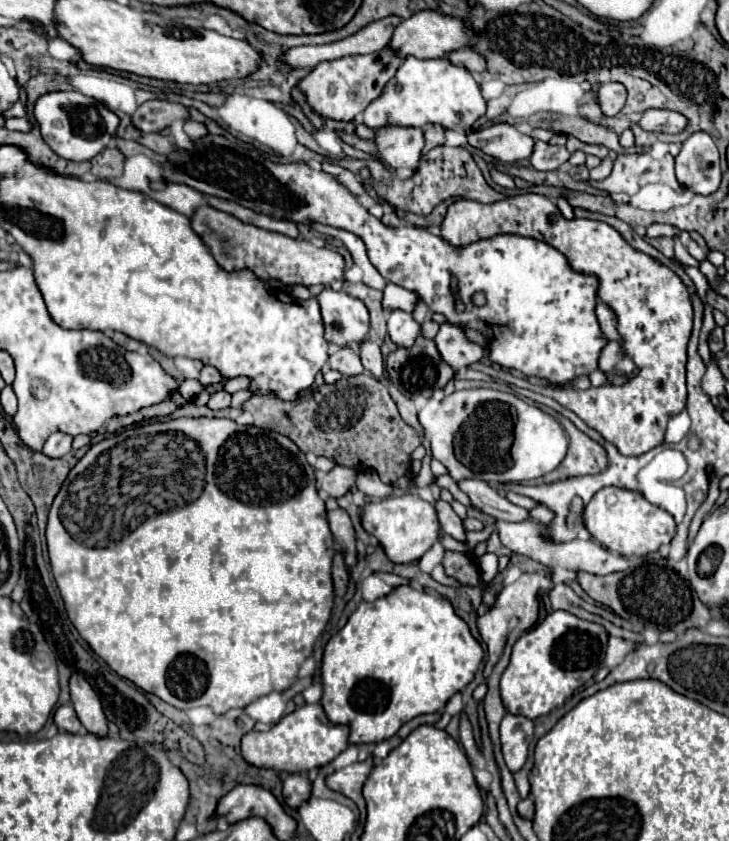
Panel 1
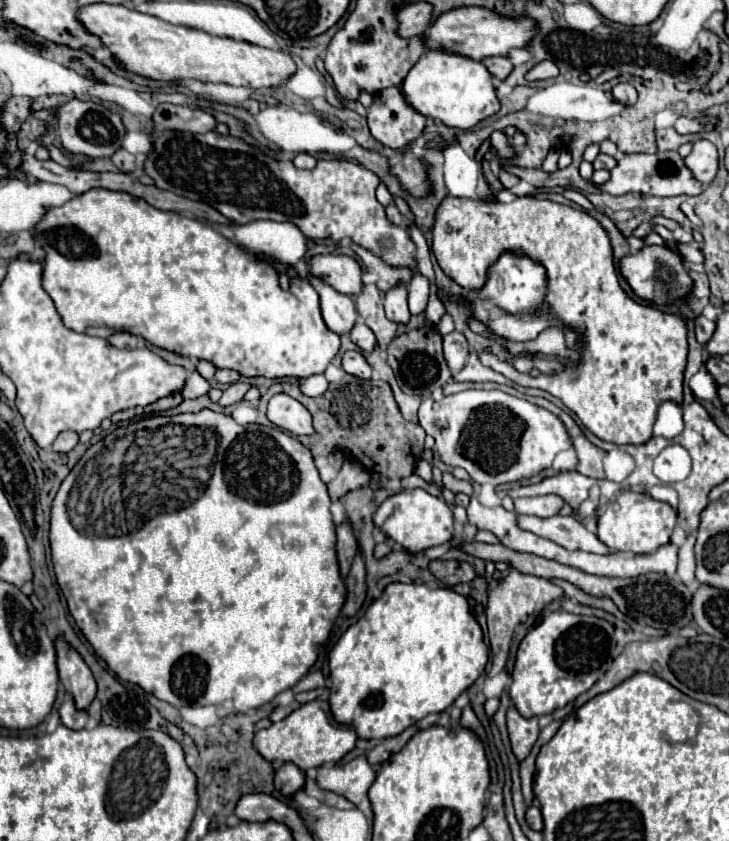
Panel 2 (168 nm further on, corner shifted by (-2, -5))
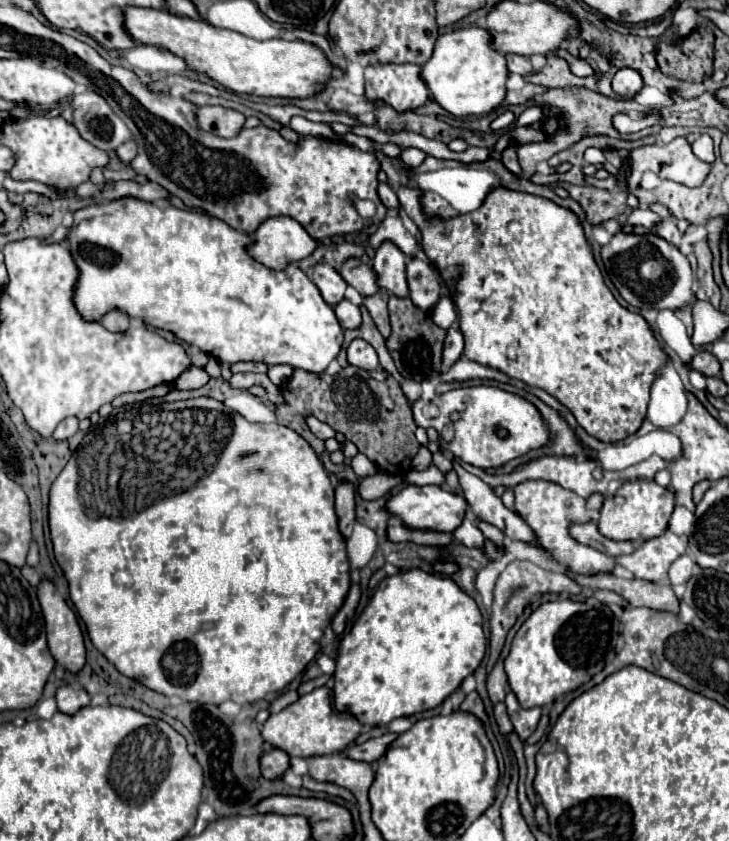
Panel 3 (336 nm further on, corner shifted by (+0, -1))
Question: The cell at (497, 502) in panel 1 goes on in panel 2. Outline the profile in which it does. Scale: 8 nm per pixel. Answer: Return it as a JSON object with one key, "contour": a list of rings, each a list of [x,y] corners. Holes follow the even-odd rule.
{"contour":[[[519,515],[517,517],[519,527],[527,529],[535,535],[541,535],[545,539],[555,541],[557,545],[565,549],[581,549],[581,551],[591,551],[599,555],[607,555],[609,547],[597,539],[595,533],[587,531],[581,521],[575,517],[551,517],[551,519],[541,519],[533,515]]]}

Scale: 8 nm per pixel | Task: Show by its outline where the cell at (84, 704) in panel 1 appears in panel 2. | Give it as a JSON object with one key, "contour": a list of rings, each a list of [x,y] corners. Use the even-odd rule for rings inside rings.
{"contour":[[[57,637],[55,651],[57,651],[57,669],[61,683],[73,695],[77,709],[87,709],[89,703],[95,699],[97,691],[91,669],[63,637]]]}

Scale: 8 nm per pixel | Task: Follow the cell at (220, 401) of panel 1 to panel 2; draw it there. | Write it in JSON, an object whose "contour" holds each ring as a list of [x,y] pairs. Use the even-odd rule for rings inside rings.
{"contour":[[[237,381],[237,383],[229,385],[229,387],[223,391],[223,397],[219,399],[219,403],[221,403],[221,405],[233,405],[233,403],[241,401],[241,399],[243,399],[243,395],[245,395],[251,387],[253,387],[253,385],[249,385],[249,383]]]}

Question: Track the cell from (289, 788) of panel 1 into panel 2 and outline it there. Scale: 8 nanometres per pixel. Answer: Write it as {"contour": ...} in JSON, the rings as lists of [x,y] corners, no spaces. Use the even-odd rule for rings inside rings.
{"contour":[[[283,763],[275,771],[275,789],[281,791],[281,795],[295,795],[305,785],[303,771],[293,763]]]}

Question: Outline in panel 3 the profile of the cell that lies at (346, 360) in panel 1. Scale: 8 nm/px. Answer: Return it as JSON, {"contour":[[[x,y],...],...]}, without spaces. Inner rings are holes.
{"contour":[[[355,339],[349,345],[349,349],[347,349],[347,361],[349,361],[349,365],[355,365],[355,367],[365,369],[365,371],[373,371],[379,365],[375,349],[367,341],[363,341],[363,339]]]}

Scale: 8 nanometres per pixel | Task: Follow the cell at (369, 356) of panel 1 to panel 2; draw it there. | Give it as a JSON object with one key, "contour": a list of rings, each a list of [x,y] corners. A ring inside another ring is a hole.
{"contour":[[[361,319],[355,323],[353,331],[349,331],[349,337],[351,337],[353,343],[359,345],[361,351],[371,351],[373,345],[375,345],[375,335],[373,335],[373,331],[371,331]]]}

